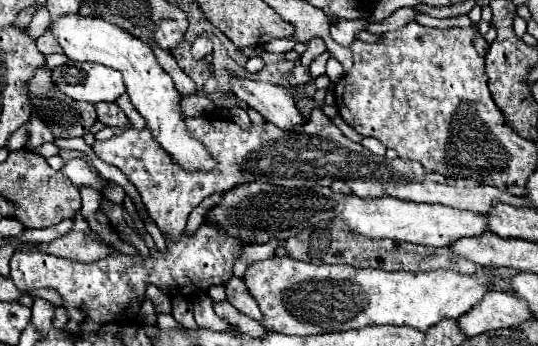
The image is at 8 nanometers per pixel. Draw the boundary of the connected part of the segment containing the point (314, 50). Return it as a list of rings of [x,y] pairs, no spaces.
[[[313,38],[307,42],[307,50],[301,54],[301,64],[309,66],[315,58],[327,50],[325,42],[321,38]]]

